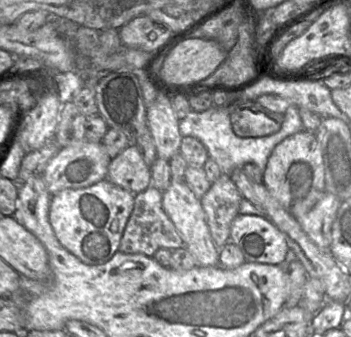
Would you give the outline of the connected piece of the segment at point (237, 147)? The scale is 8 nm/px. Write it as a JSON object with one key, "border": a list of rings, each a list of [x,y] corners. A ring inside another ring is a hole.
{"border":[[[295,105],[289,106],[283,115],[281,128],[276,133],[263,137],[242,138],[233,132],[229,114],[217,106],[212,106],[202,112],[191,110],[185,118],[179,120],[179,131],[182,137],[198,139],[206,147],[209,157],[216,162],[222,174],[230,176],[233,170],[242,168],[246,163],[254,163],[264,172],[274,147],[288,136],[304,129]]]}

